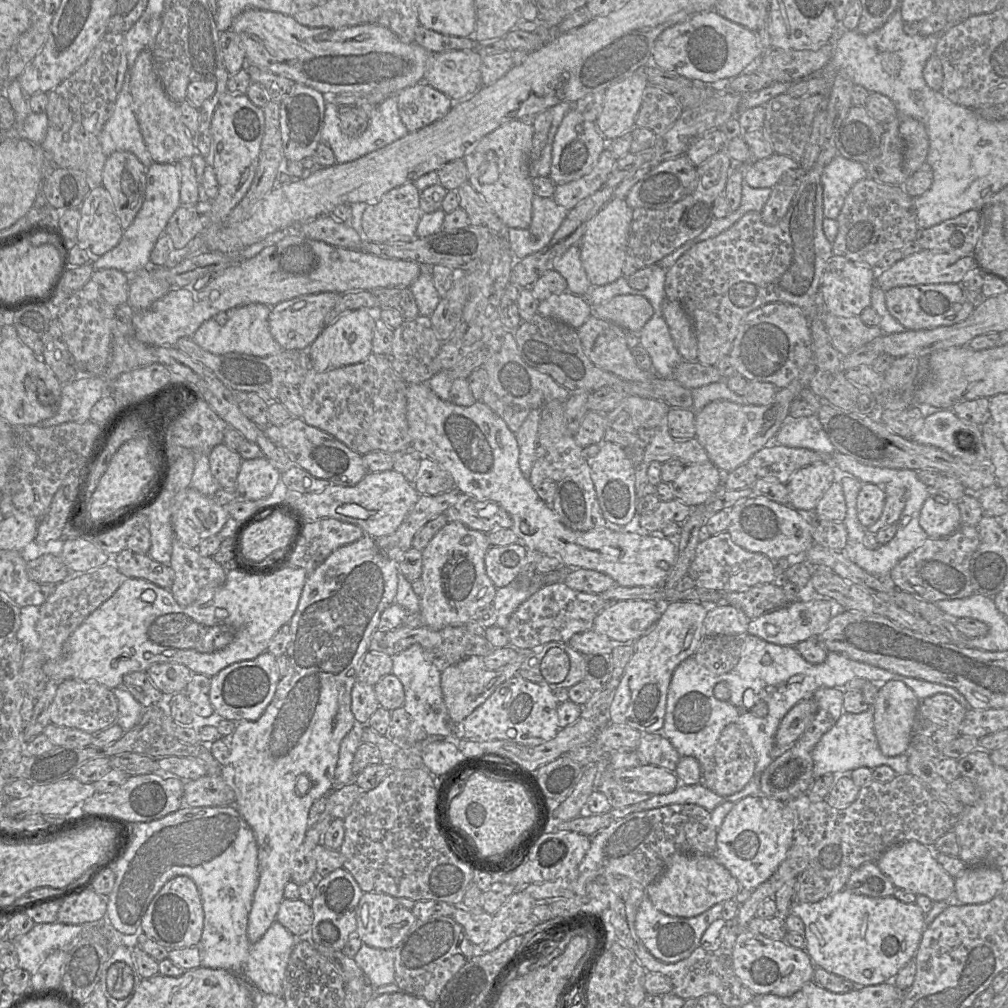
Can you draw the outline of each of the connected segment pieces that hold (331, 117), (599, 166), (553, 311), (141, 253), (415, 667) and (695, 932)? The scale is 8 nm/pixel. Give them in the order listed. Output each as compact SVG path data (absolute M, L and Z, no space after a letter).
M389 95L383 102L371 110L367 129L357 137L346 135L340 127L339 107L332 101L327 101L324 115L324 127L322 129L322 142L329 145L335 155L336 163L354 161L368 153L387 146L409 133L403 124L399 111L397 95Z
M606 147L593 170L578 180L556 185L554 200L557 204L573 209L579 202L601 189L612 169L616 159L612 152Z
M566 290L539 301L538 314L562 321L576 330L593 314L586 297Z
M152 163L147 168L144 202L132 224L124 230L122 239L113 249L92 261L95 270L117 269L132 276L150 267L150 254L168 221L180 207L179 166L173 163Z
M413 644L392 657L392 672L403 685L405 701L403 707L426 731L431 740L459 740L460 726L449 716L441 688L441 673L429 660L419 644Z
M645 889L645 896L636 914L635 929L645 948L656 959L665 963L677 963L689 957L700 946L702 935L711 923L721 918L722 910L723 903L718 903L695 917L681 918L668 916L653 906L651 900L646 895Z

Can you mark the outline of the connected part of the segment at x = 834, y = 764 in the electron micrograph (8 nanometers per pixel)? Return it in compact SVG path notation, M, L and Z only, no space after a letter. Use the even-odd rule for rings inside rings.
M873 707L869 710L853 714L843 711L836 724L827 731L812 751L815 778L835 772L853 771L866 767L871 770L879 766L889 766L897 775L909 773L907 753L887 757L881 752L874 732Z

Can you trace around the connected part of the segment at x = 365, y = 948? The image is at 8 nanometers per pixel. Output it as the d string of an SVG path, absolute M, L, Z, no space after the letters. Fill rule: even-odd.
M362 943L353 958L373 987L395 983L394 949L374 948Z

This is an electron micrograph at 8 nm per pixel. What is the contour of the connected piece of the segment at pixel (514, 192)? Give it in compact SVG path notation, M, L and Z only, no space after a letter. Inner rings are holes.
M513 120L479 140L464 156L468 181L508 228L528 228L532 221L535 195L530 152L534 127Z

